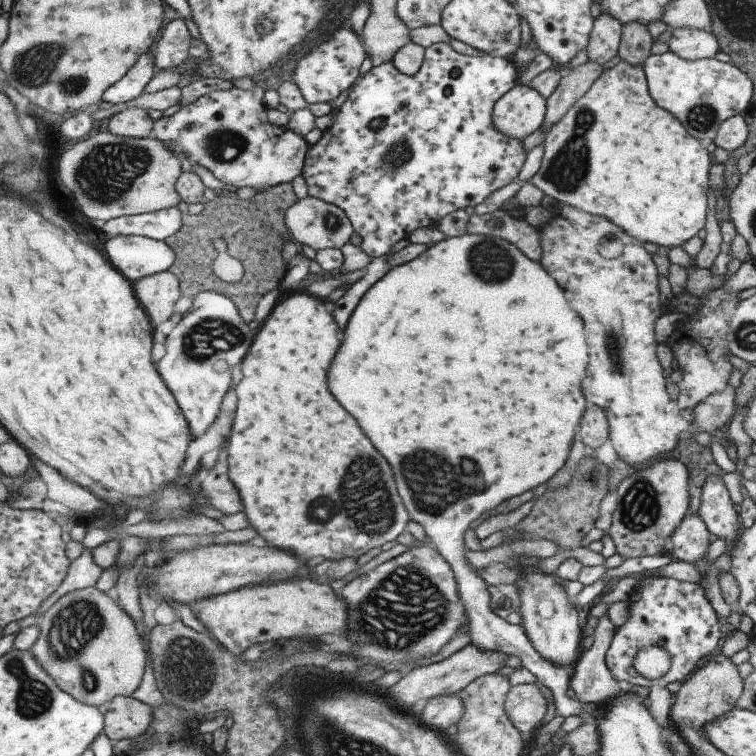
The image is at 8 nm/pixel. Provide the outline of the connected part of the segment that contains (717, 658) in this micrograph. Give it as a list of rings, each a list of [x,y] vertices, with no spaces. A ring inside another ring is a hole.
[[[717,649],[705,659],[679,686],[675,694],[675,704],[670,708],[671,722],[691,722],[693,730],[699,730],[706,723],[734,707],[742,692],[742,679],[730,658],[725,658]]]

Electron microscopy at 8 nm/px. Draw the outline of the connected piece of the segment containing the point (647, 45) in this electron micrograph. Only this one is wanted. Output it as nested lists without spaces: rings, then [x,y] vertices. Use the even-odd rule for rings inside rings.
[[[637,22],[622,26],[622,36],[618,47],[619,59],[630,66],[642,67],[650,56],[652,40],[647,28]]]

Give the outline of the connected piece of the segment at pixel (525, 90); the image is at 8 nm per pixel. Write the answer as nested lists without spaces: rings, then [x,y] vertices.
[[[517,84],[496,102],[493,118],[497,130],[522,141],[542,128],[547,110],[547,99],[539,91]]]

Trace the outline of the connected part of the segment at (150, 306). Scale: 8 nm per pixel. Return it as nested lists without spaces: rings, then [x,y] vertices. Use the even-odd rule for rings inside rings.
[[[159,272],[138,280],[134,285],[137,298],[141,299],[141,304],[148,310],[154,328],[173,318],[175,304],[183,296],[181,284],[173,272]]]

